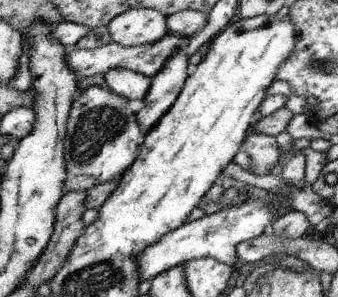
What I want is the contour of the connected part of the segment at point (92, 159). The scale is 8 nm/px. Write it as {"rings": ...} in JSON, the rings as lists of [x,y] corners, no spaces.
{"rings":[[[89,85],[71,103],[63,139],[63,158],[67,178],[78,174],[93,176],[99,183],[107,182],[127,170],[135,160],[144,135],[127,99],[113,93],[107,86]]]}

